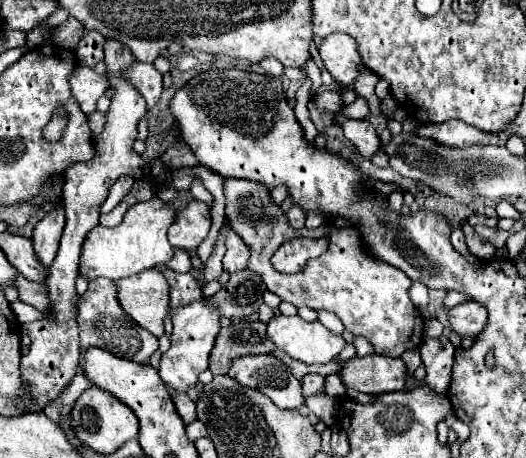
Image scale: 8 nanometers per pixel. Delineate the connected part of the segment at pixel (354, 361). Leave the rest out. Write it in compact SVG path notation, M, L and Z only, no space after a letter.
M369 354L363 358L355 356L347 362L341 362L337 374L345 388L365 394L383 394L403 390L407 368L401 358Z

